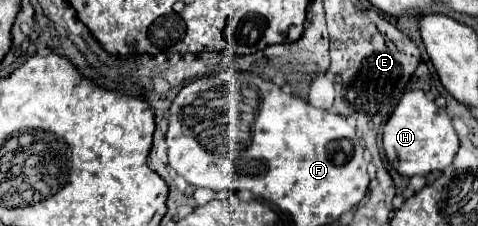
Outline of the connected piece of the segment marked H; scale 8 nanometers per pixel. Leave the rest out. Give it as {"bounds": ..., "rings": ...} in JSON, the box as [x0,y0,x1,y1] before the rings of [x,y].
{"bounds":[382,89,460,177],"rings":[[[420,89],[404,93],[404,97],[400,99],[394,113],[384,125],[382,141],[384,141],[384,151],[388,161],[400,175],[406,177],[426,175],[430,171],[444,171],[452,163],[460,143],[446,109],[438,107]]]}

